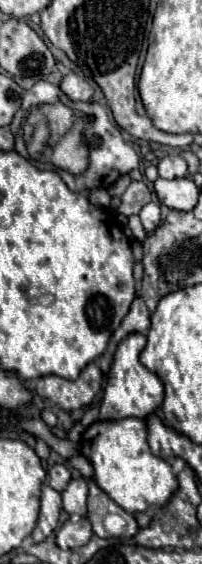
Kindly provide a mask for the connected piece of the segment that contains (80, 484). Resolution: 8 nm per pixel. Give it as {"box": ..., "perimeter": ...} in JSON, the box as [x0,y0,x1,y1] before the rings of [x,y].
{"box":[61,478,87,514],"perimeter":[[[73,478],[67,488],[61,492],[63,496],[63,510],[67,514],[87,514],[87,482],[85,478]]]}

